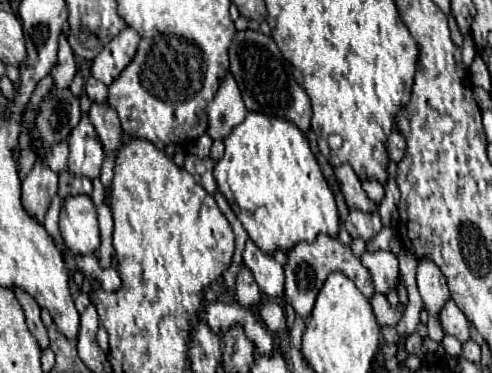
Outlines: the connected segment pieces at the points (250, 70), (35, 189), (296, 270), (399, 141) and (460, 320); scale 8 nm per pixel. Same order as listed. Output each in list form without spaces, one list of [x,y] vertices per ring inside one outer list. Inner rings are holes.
[[[245,30],[243,34],[245,34],[243,42],[235,42],[233,48],[229,48],[229,58],[231,58],[229,70],[233,72],[239,84],[247,110],[265,112],[267,116],[279,116],[291,120],[293,124],[297,124],[297,128],[303,134],[307,134],[313,112],[311,112],[309,96],[305,96],[305,90],[299,84],[295,84],[291,64],[281,56],[277,44],[269,36],[263,36],[261,32],[253,32],[253,30]]]
[[[37,160],[33,170],[23,180],[21,188],[23,188],[21,200],[23,200],[27,214],[33,220],[37,220],[39,224],[43,224],[45,212],[47,212],[53,196],[57,194],[57,174],[53,170],[49,170],[47,166],[43,166],[41,160]]]
[[[319,234],[313,242],[299,242],[295,244],[291,250],[287,250],[287,264],[285,264],[285,294],[283,298],[293,306],[297,316],[307,318],[313,310],[317,292],[321,290],[321,284],[325,282],[325,278],[331,272],[343,272],[347,278],[351,278],[357,288],[371,298],[373,296],[373,284],[369,280],[369,270],[363,268],[361,260],[357,256],[353,256],[351,248],[343,246],[337,238],[327,236],[327,234]],[[313,268],[313,270],[311,270]]]
[[[393,130],[389,136],[389,158],[393,162],[401,162],[401,158],[407,152],[407,142],[399,130]]]
[[[451,298],[445,302],[445,306],[439,312],[439,324],[445,334],[455,336],[459,342],[469,340],[469,322]]]

